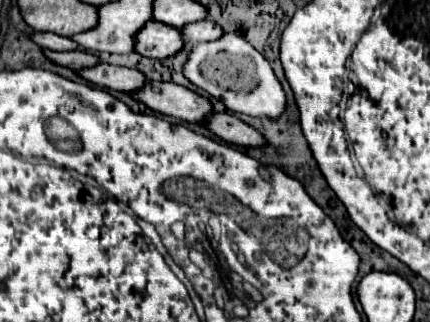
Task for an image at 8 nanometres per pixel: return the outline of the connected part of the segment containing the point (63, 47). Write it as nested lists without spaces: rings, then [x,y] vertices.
[[[33,33],[31,39],[37,45],[51,49],[51,51],[77,51],[77,49],[81,49],[73,39],[61,37],[61,35],[55,35],[55,33]]]

